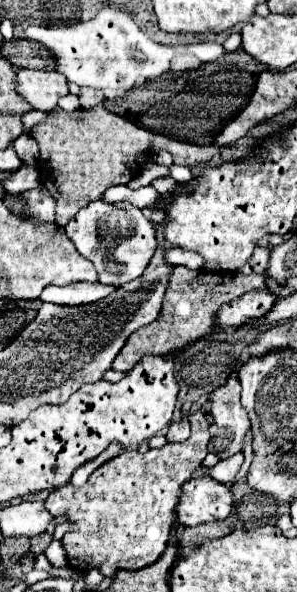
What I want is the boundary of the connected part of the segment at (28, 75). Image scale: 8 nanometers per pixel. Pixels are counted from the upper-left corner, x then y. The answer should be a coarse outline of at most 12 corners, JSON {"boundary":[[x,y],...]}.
{"boundary":[[17,69],[17,93],[41,111],[53,111],[69,93],[53,69]]}

